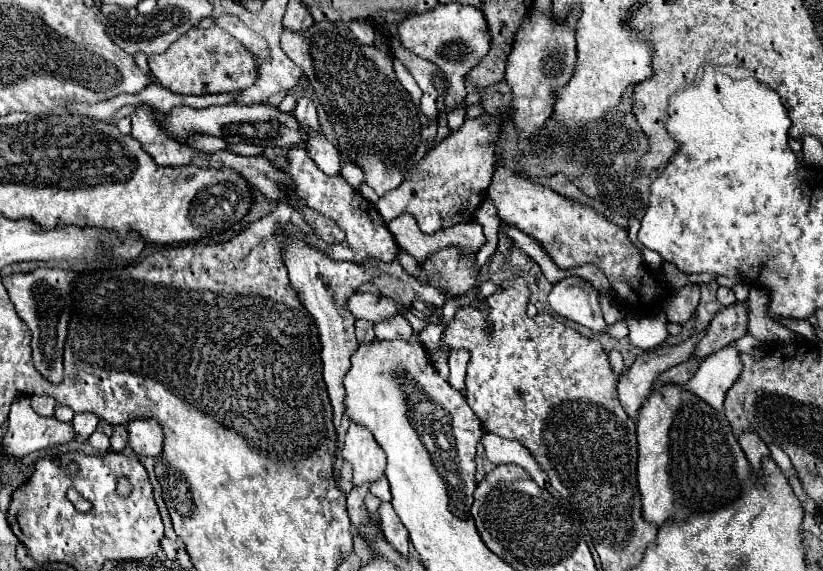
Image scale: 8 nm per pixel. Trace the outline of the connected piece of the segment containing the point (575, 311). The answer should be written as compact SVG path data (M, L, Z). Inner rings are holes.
M567 278L557 282L549 294L549 306L555 314L583 324L597 334L607 330L599 306L599 292L595 292L583 278Z

